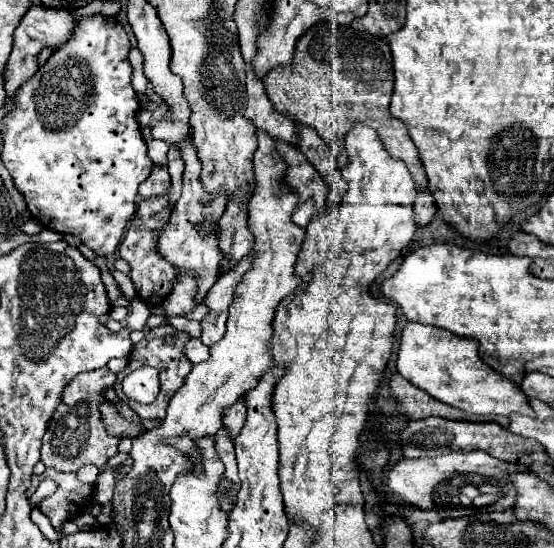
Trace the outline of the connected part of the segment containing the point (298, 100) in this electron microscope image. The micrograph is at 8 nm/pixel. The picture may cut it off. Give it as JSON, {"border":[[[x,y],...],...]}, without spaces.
{"border":[[[317,22],[311,26],[295,44],[295,58],[289,66],[275,66],[261,80],[267,96],[271,98],[275,110],[287,114],[295,122],[313,126],[317,134],[337,150],[339,168],[347,164],[343,148],[343,138],[355,120],[365,122],[375,128],[383,140],[387,152],[399,158],[411,170],[415,182],[423,194],[415,202],[415,222],[427,224],[435,214],[435,200],[427,192],[427,178],[417,154],[413,140],[405,124],[391,116],[389,102],[393,94],[393,62],[389,44],[385,38],[359,32],[353,26],[339,26],[335,22]]]}

